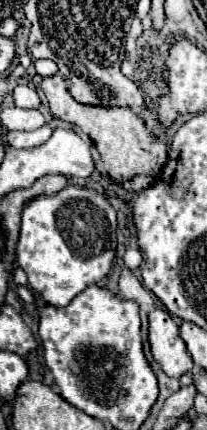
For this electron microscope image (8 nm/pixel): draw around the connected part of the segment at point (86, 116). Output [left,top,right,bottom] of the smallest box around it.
[39,73,167,179]

